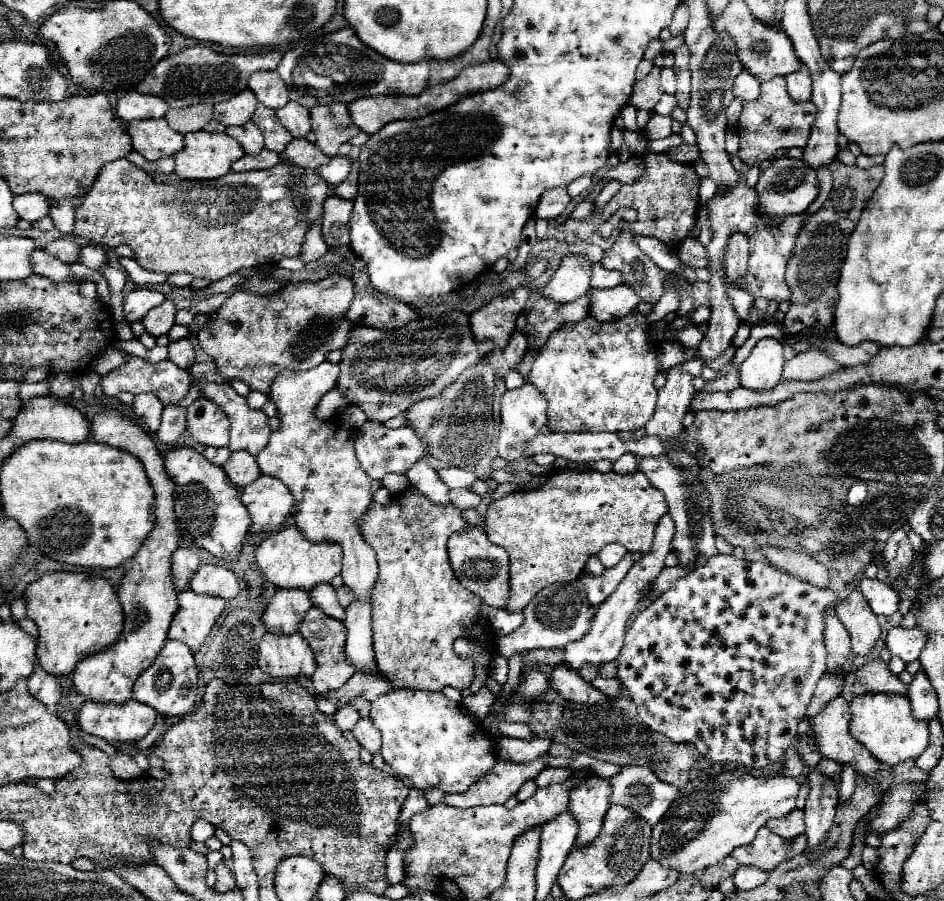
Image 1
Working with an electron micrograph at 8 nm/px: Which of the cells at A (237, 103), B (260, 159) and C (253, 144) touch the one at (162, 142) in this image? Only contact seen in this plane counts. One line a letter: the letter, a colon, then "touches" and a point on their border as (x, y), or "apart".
A: apart
B: apart
C: apart

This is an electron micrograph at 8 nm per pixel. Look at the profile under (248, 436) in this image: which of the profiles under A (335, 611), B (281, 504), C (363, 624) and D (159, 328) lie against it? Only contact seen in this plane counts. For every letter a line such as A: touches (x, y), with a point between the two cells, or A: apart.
A: apart
B: apart
C: touches (266, 445)
D: apart

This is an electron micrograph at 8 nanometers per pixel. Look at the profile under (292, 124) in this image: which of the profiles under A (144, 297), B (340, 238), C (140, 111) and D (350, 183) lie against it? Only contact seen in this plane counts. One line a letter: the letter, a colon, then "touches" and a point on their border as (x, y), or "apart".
A: apart
B: apart
C: apart
D: apart

